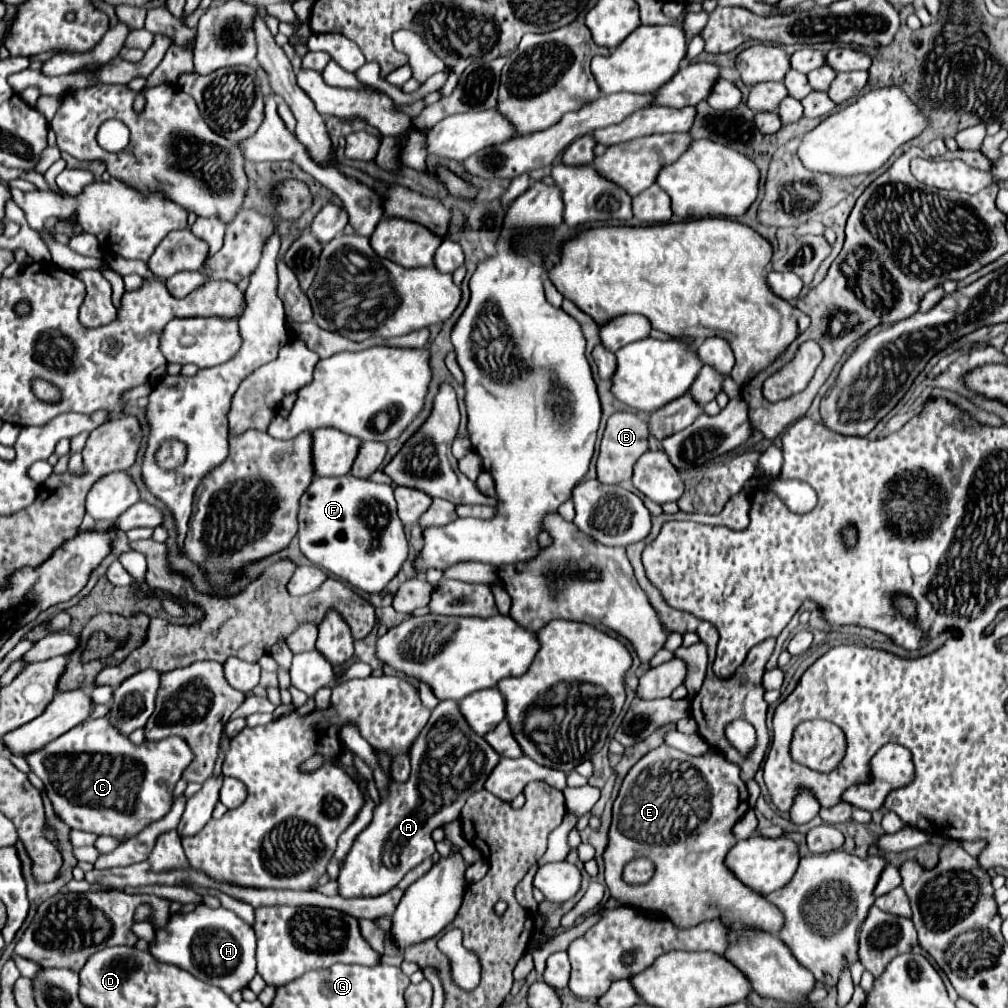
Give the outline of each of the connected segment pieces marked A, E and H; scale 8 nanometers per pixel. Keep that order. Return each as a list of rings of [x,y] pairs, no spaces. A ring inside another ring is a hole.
[[[444,700],[432,710],[426,728],[410,750],[410,760],[410,780],[406,784],[392,782],[390,796],[376,806],[372,824],[356,838],[340,868],[336,882],[342,898],[380,896],[392,890],[410,868],[432,856],[436,848],[430,832],[460,816],[466,800],[484,788],[500,756],[462,720],[458,702]],[[384,864],[390,864],[390,868]]]
[[[666,744],[648,752],[640,758],[632,770],[626,774],[618,798],[614,802],[612,826],[610,826],[610,844],[604,852],[606,864],[606,886],[610,894],[622,904],[636,910],[658,910],[668,916],[676,928],[692,928],[704,920],[724,918],[738,920],[752,926],[758,926],[770,934],[782,928],[782,914],[778,908],[770,906],[766,898],[742,886],[740,880],[726,868],[724,856],[736,844],[732,836],[732,826],[748,810],[748,790],[740,780],[740,766],[724,760],[718,752],[710,750],[706,756],[686,756],[680,750],[674,750]],[[634,858],[650,858],[656,866],[654,876],[646,884],[628,884],[622,878],[624,866]]]
[[[202,904],[188,914],[174,914],[170,924],[156,932],[156,942],[150,946],[150,952],[158,962],[184,968],[198,980],[224,988],[226,994],[246,988],[256,974],[254,930],[226,908],[212,910]]]

